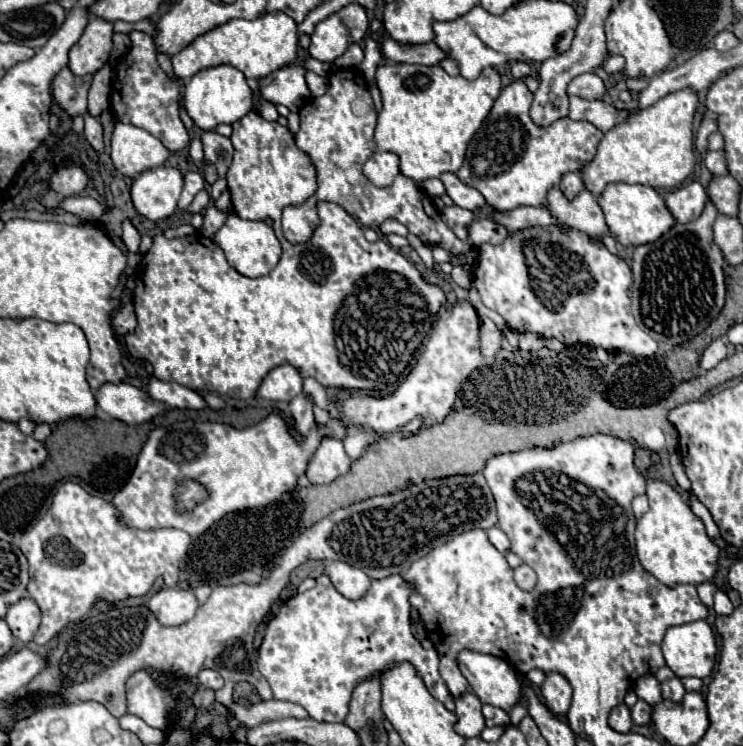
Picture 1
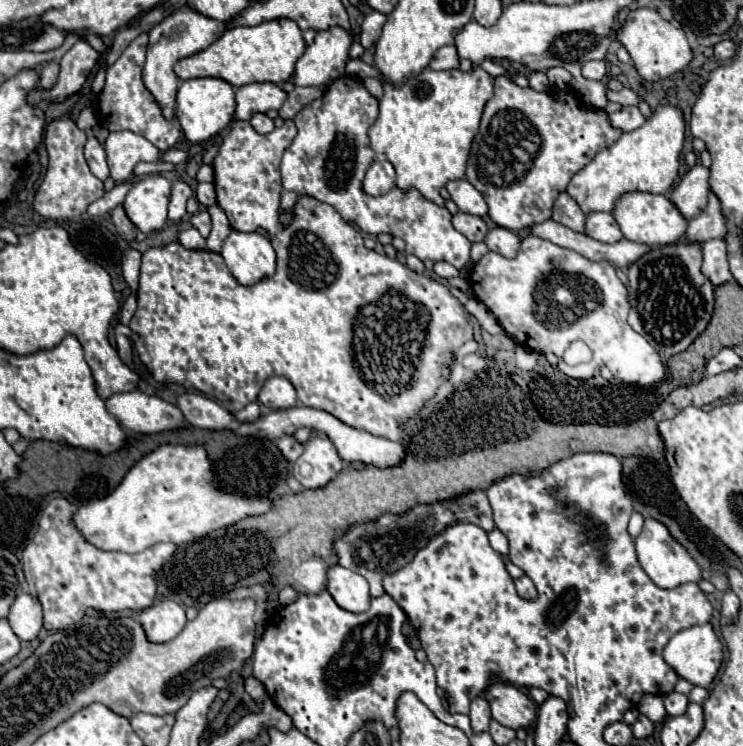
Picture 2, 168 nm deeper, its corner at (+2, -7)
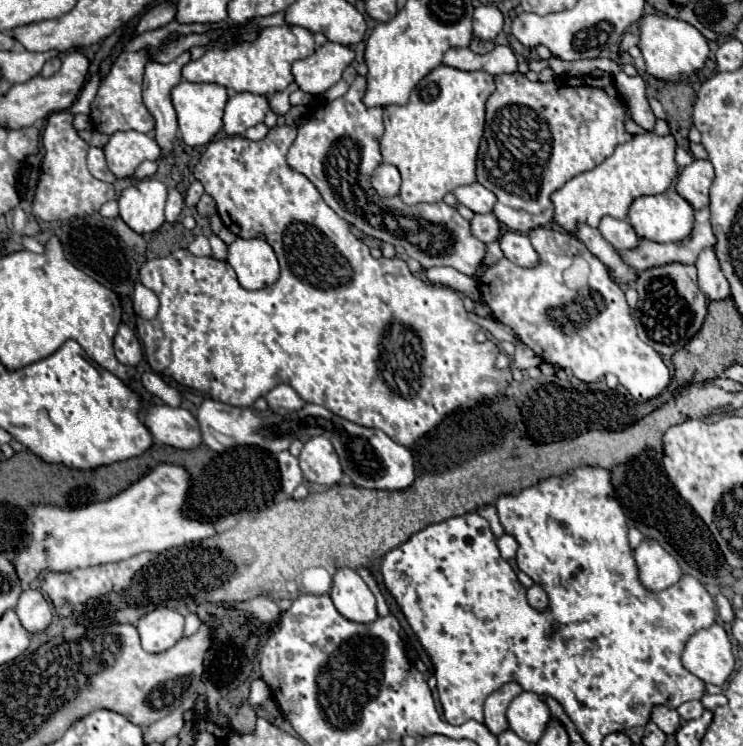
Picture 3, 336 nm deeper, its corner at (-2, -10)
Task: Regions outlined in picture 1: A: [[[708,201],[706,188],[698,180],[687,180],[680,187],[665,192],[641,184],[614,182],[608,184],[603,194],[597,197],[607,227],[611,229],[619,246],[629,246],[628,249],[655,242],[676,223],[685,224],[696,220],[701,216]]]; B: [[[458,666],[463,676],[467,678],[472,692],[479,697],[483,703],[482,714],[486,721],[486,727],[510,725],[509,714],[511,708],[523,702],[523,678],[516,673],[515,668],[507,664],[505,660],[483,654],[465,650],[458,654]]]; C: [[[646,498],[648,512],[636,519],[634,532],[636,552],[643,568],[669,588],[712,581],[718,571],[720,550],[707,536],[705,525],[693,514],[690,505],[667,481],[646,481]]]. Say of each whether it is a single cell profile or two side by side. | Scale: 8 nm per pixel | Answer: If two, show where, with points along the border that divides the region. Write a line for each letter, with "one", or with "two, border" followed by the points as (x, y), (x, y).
A: two, border (663, 192), (664, 201), (676, 222)
B: two, border (483, 704), (488, 703), (508, 712)
C: one

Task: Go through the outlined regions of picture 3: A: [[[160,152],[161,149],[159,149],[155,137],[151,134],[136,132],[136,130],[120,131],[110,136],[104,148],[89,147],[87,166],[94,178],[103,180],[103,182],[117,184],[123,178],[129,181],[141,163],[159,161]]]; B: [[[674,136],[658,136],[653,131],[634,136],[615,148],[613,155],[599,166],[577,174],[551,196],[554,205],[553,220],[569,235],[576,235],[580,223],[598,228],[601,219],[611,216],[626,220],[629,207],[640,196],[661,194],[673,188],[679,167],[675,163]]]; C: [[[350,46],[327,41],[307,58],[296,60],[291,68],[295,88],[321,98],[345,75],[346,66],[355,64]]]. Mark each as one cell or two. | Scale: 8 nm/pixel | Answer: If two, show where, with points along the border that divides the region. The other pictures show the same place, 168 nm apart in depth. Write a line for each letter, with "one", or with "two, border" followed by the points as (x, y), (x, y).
A: two, border (102, 148), (108, 169), (119, 180)
B: one
C: one

